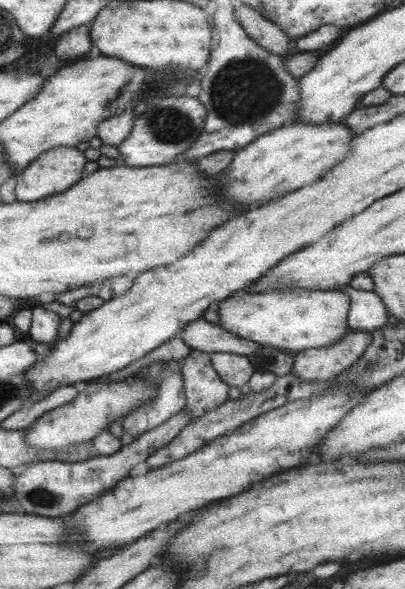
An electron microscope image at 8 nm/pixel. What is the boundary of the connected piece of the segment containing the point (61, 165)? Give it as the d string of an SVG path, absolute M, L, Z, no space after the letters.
M60 146L42 154L42 157L38 158L27 170L17 175L17 199L25 202L38 201L68 191L87 175L89 161L87 152L80 151L77 147Z

